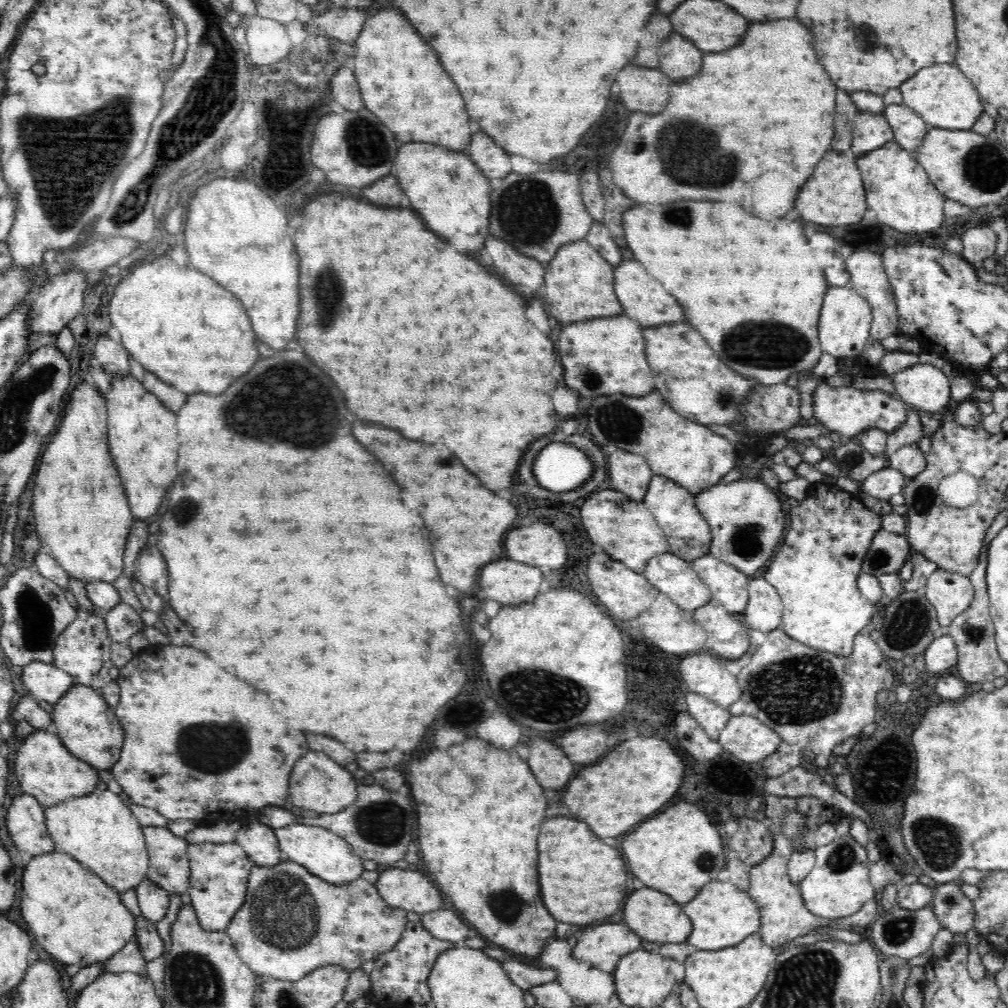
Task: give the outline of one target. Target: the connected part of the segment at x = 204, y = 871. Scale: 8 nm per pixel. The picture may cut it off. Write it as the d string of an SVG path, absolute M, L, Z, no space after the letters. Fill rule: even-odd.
M237 843L187 844L187 864L190 867L189 883L191 905L198 920L207 931L226 931L231 916L239 909L247 893L247 878L254 863Z

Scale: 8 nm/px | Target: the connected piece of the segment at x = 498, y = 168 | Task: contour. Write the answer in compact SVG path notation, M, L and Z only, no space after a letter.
M475 128L466 152L489 180L503 179L512 172L510 157L506 150L478 128Z

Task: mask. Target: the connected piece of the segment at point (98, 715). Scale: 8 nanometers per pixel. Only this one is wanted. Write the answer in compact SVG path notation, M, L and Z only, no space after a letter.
M72 682L71 687L55 702L51 713L52 728L63 746L76 758L95 769L110 770L123 746L123 728L115 712L97 689Z

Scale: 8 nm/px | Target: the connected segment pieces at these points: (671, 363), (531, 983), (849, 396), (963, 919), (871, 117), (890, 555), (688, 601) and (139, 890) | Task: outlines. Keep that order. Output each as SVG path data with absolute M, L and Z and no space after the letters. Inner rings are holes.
M686 320L645 327L643 337L647 363L663 390L662 395L678 414L704 426L725 425L731 419L738 418L735 407L743 401L743 396L755 382L753 379L742 378L742 374L725 366Z
M507 958L503 961L502 967L505 968L509 980L524 992L530 991L536 984L547 984L559 978L559 973L553 968L538 968L534 964L526 964L520 960Z
M823 380L818 382L811 392L812 408L808 415L813 415L818 424L838 432L843 439L854 439L857 434L878 427L886 434L895 431L906 418L906 404L896 395L881 390L856 389L850 386L829 386Z
M960 882L941 883L936 887L932 910L942 927L952 934L965 934L973 928L974 903L964 895Z
M858 113L851 126L851 152L855 156L876 150L894 140L893 130L882 115Z
M881 529L869 546L861 570L875 577L884 573L899 573L910 552L912 548L905 534L898 535Z
M664 553L651 558L643 567L643 576L660 593L666 594L680 609L694 612L712 601L710 589L702 582L691 563L672 554Z
M147 876L135 886L141 915L150 922L157 923L166 916L169 892L152 882Z

